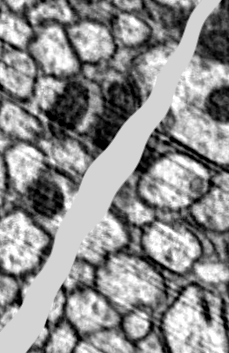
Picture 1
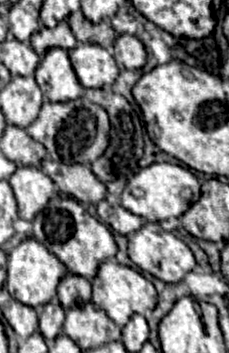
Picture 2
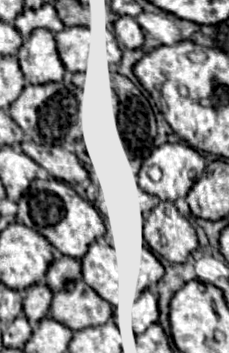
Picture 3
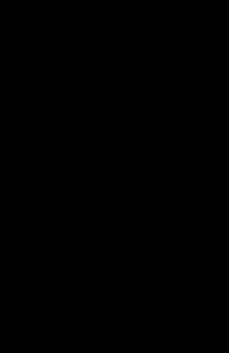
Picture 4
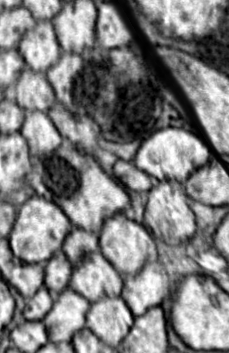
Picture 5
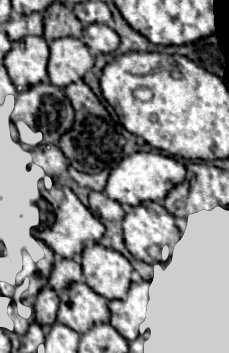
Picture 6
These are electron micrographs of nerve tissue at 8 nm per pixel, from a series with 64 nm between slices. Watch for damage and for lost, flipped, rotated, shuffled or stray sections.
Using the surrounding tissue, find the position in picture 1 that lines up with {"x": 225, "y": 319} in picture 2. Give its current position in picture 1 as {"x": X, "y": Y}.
{"x": 228, "y": 309}

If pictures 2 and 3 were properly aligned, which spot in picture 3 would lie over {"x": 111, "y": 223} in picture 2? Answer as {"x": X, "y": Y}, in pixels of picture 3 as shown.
{"x": 99, "y": 207}

